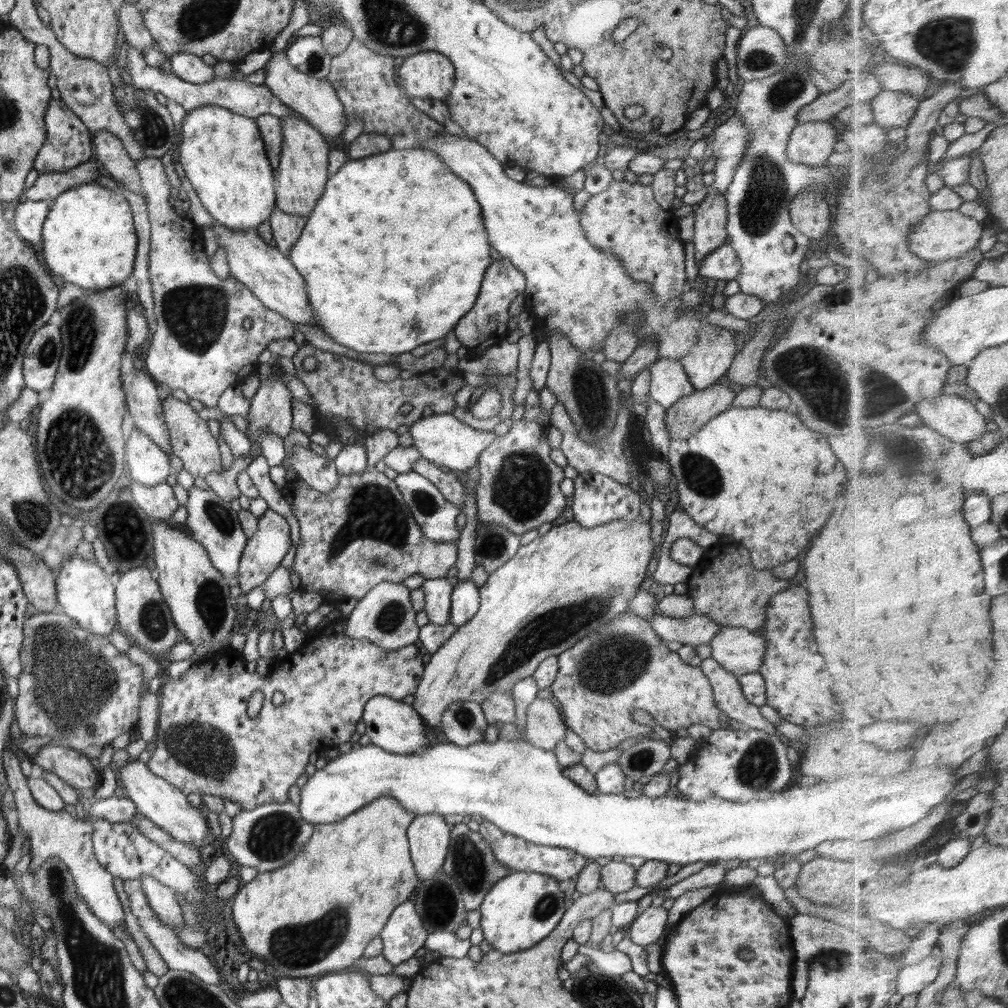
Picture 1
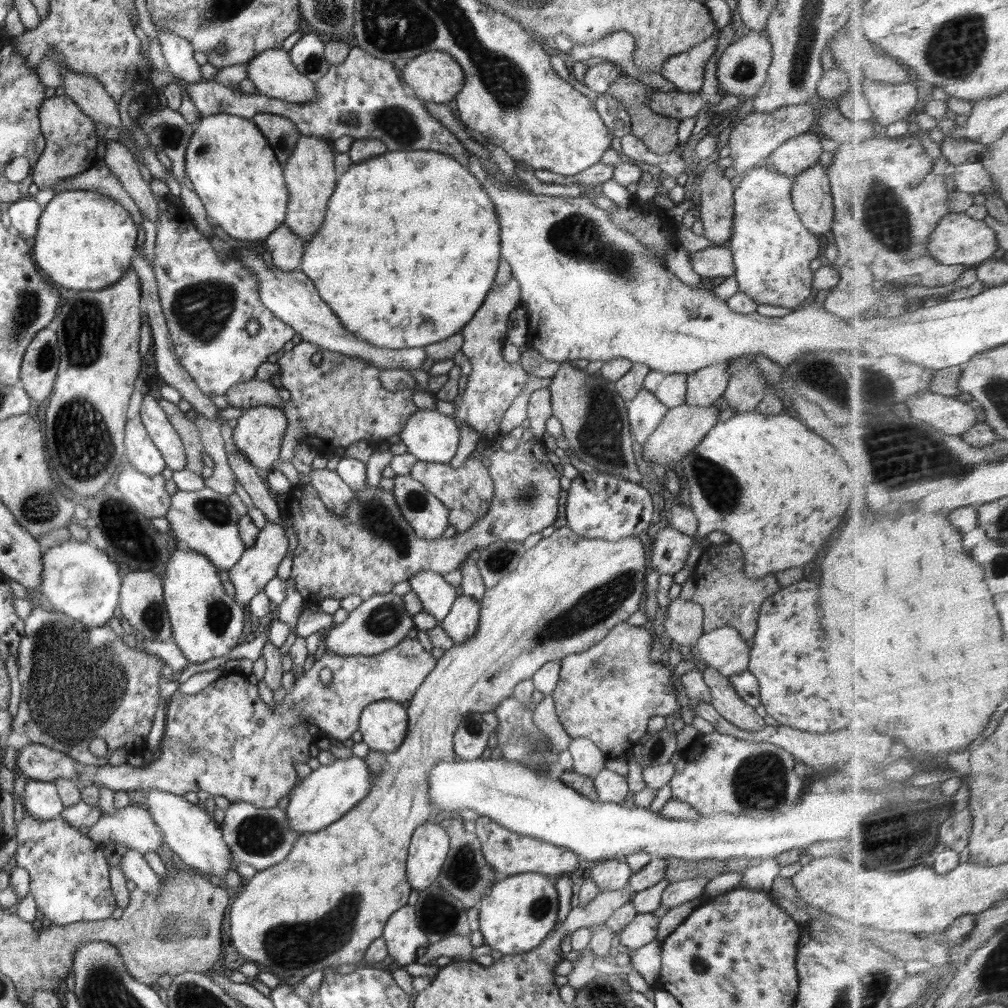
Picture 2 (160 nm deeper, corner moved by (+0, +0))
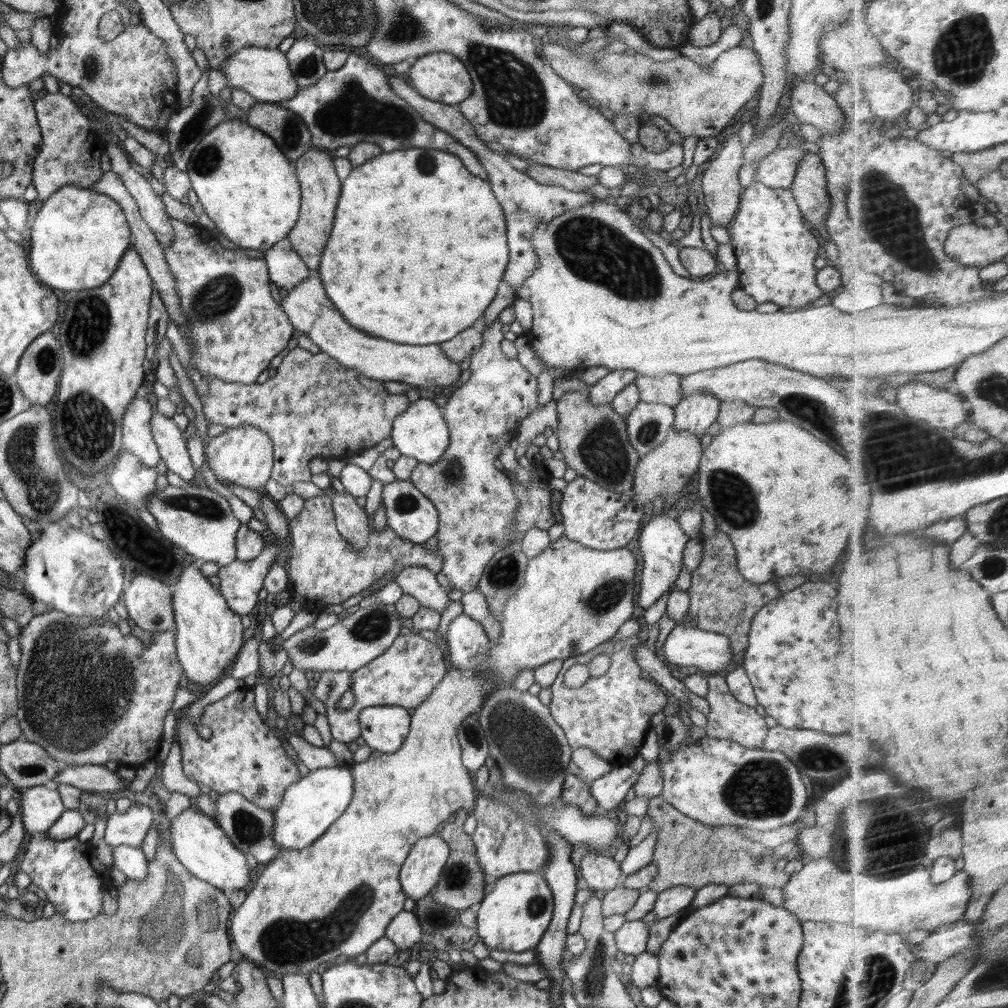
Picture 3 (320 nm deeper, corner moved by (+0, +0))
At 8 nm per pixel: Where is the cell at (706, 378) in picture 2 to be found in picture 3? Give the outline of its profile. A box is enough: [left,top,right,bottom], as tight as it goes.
[673,392,721,438]

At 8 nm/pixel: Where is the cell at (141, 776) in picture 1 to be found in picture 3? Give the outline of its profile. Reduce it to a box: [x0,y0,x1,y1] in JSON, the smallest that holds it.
[170,808,255,896]

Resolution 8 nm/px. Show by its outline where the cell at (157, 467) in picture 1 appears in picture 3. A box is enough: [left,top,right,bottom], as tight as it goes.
[121,397,161,468]

